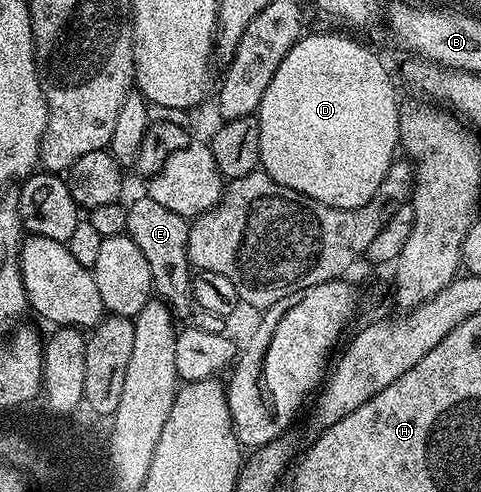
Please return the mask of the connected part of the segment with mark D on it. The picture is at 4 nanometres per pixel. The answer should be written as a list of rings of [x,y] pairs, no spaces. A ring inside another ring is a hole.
[[[304,34],[292,47],[289,53],[277,65],[277,73],[273,73],[273,81],[269,81],[269,89],[265,89],[265,97],[261,97],[261,105],[257,112],[259,120],[259,162],[262,170],[273,181],[301,193],[305,197],[313,197],[313,201],[321,201],[326,207],[337,209],[357,209],[365,205],[377,193],[381,181],[389,173],[391,164],[396,162],[399,147],[399,112],[401,102],[395,96],[395,83],[387,72],[387,67],[366,47],[347,35],[310,35]]]

